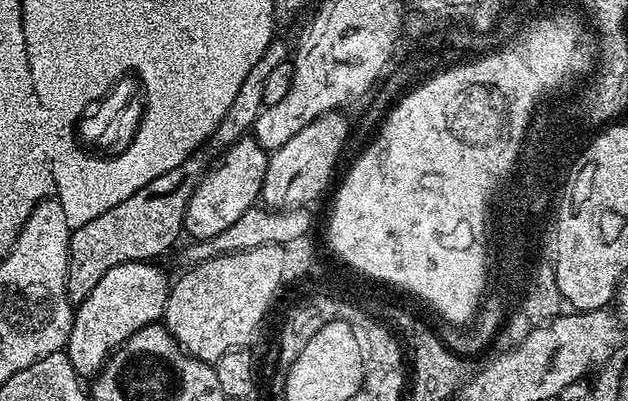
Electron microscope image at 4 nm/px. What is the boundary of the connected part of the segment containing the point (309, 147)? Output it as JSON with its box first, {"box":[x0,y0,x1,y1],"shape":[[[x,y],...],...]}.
{"box":[260,112,348,210],"shape":[[[340,112],[322,115],[287,140],[286,144],[269,153],[266,176],[260,189],[263,205],[274,210],[304,208],[312,204],[308,202],[314,201],[328,185],[333,185],[332,173],[348,138],[348,122],[342,115]]]}

